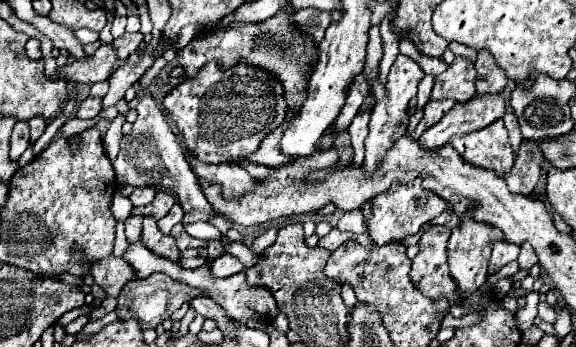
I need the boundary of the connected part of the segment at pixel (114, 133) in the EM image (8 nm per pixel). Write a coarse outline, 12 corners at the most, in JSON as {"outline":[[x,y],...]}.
{"outline":[[119,114],[103,137],[103,147],[113,162],[119,153],[125,117]]}

